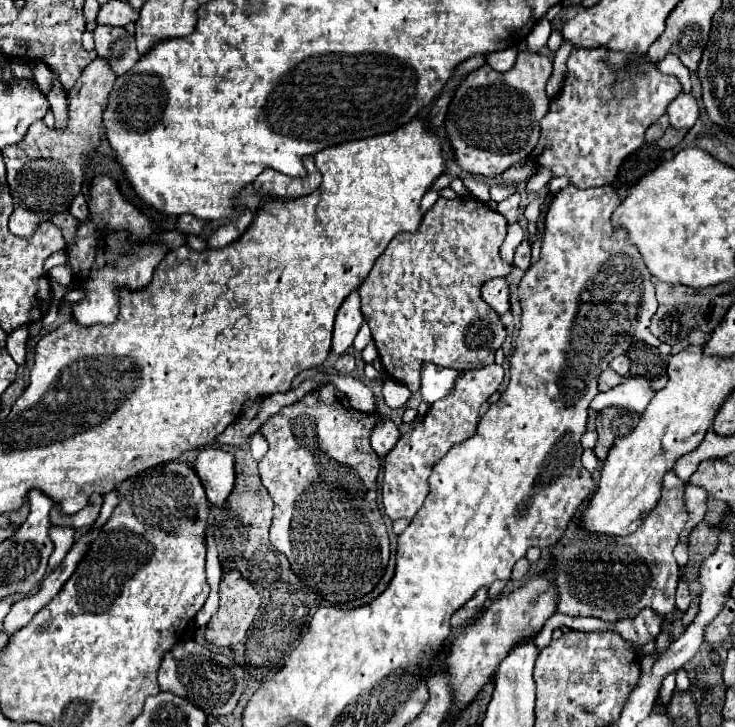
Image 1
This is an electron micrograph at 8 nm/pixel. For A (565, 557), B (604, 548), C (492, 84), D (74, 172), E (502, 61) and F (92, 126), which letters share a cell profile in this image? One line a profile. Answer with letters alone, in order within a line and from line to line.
A B
C
D F
E

